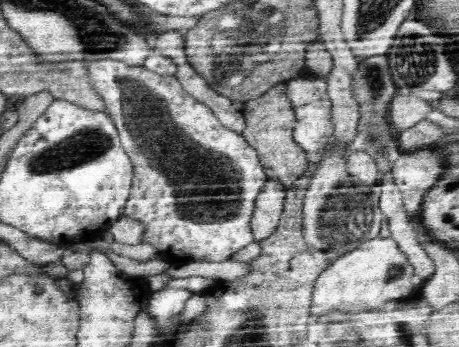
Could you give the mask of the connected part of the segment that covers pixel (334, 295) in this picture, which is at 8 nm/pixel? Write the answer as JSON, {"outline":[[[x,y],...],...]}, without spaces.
{"outline":[[[393,238],[370,239],[359,245],[351,253],[340,256],[334,263],[320,273],[313,286],[311,314],[323,316],[328,311],[374,311],[378,305],[400,303],[406,295],[412,293],[413,265],[407,255],[399,249],[399,243]]]}

